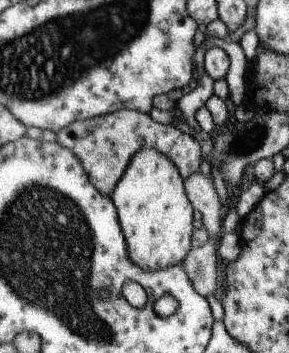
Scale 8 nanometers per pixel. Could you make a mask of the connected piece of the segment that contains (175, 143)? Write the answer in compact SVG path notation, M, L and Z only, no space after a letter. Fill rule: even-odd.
M120 110L113 114L78 120L57 132L56 135L56 142L73 151L74 155L81 159L87 174L90 175L91 182L102 195L108 197L124 177L129 163L140 150L156 148L161 151L177 165L184 179L195 171L199 171L200 159L204 158L200 143L192 135L186 135L180 129L174 129L172 125L164 127L156 123L150 114L136 110Z

